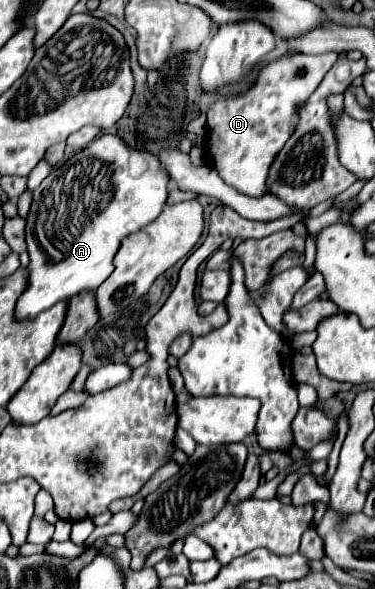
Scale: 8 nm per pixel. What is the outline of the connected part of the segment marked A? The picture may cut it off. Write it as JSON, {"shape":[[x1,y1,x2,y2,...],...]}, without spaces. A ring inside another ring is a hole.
{"shape":[[102,134,90,142,84,150,78,150,60,168,52,170,42,184,34,190,34,200,26,216,26,244,30,254,26,290,16,302,16,318,32,320,40,312,52,308,58,302,68,302,82,290,96,290,114,270,112,258,120,246,120,240,150,222,162,212,166,204,166,184,170,176,162,170,160,160,154,154,132,150,120,136]]}

